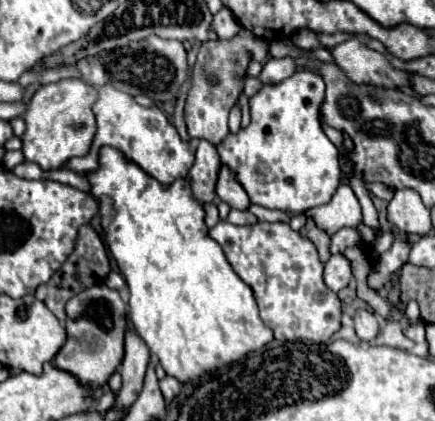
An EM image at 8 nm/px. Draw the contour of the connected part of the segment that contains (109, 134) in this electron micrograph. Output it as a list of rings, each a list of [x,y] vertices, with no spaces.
[[[104,85],[98,89],[94,115],[96,115],[98,129],[96,129],[96,137],[90,153],[86,157],[68,161],[68,167],[74,169],[76,173],[92,171],[92,167],[96,167],[96,147],[104,143],[104,145],[116,147],[118,151],[124,151],[128,159],[132,159],[134,163],[140,163],[140,167],[144,167],[144,171],[148,171],[148,175],[152,175],[154,179],[160,179],[160,183],[168,183],[168,179],[178,179],[188,175],[194,163],[196,141],[184,143],[178,131],[170,125],[170,121],[158,107],[142,107],[134,101],[132,95],[120,89],[114,89],[112,85]]]

